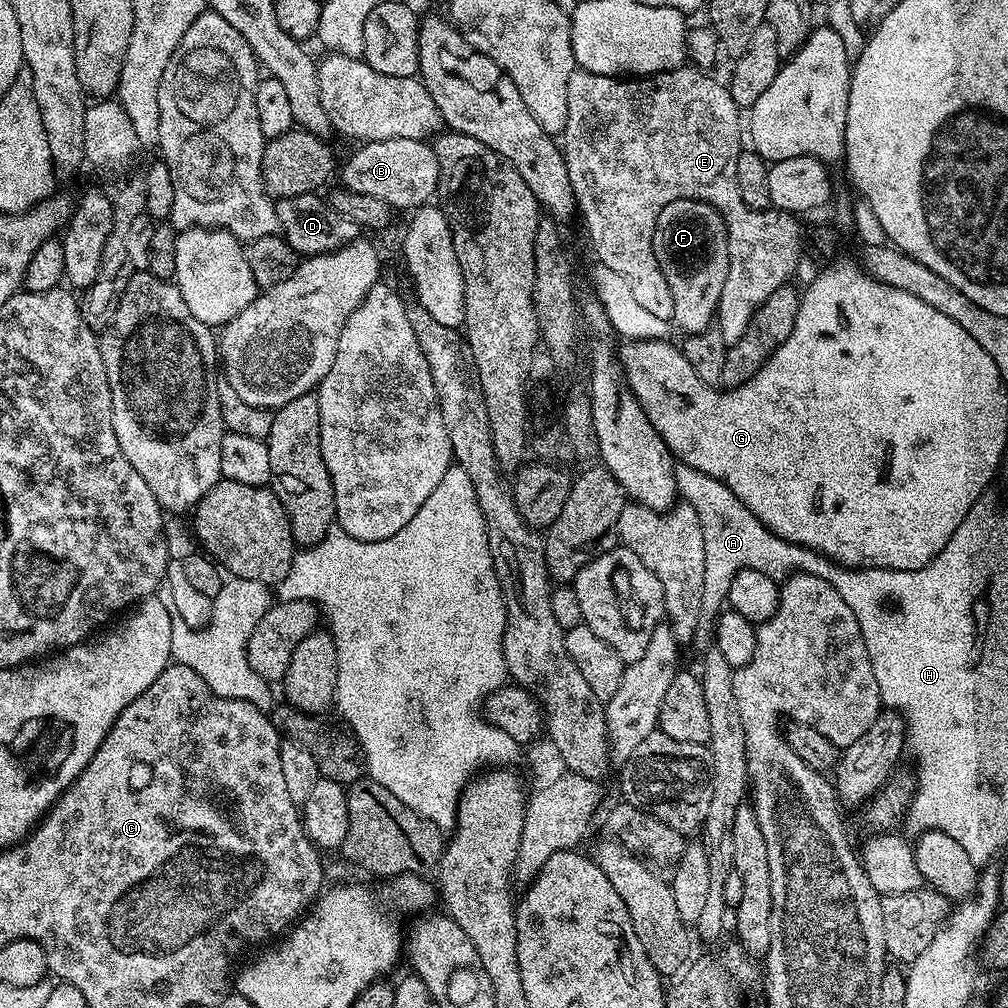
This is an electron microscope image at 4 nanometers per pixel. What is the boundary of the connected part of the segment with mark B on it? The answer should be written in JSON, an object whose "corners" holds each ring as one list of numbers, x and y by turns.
{"corners":[[390,138,389,140,369,140,367,142,361,143,360,148,348,161,344,164,344,169,339,169,338,180,340,176,341,182,339,182,345,189,350,191,356,191,358,194,370,194,373,198,382,198,382,202,386,202,394,210,400,210,400,208,408,208,407,210,415,210,431,201,433,197,437,195,438,189,440,187,440,163,436,157,435,147,431,143,425,142,423,140,415,140,414,138]]}

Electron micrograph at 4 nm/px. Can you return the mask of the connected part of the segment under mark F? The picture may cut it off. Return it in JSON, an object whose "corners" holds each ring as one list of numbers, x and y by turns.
{"corners":[[704,200,670,202,658,214,652,245,654,258,662,274,666,274,666,286,670,286,671,323,689,336,709,331,717,319,722,286,726,286,726,274,730,270,728,231,722,214]]}

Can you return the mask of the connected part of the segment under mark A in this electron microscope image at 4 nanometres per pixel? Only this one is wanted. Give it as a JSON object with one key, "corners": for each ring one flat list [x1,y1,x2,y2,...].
{"corners":[[677,463,676,491,683,503,694,506,694,514,698,514,698,522,702,526,702,546,706,550,706,574,702,574,700,628,695,638,697,645,709,643,716,617,725,607,732,575,738,570,762,570,762,574,777,582,787,580,795,572,814,574,814,578,822,578,830,582,830,586,835,586,838,580,844,578,845,567,833,564,828,557,821,556,814,550,778,538,778,534,765,528,764,523,725,484,702,474,702,470,694,470,690,466]]}

